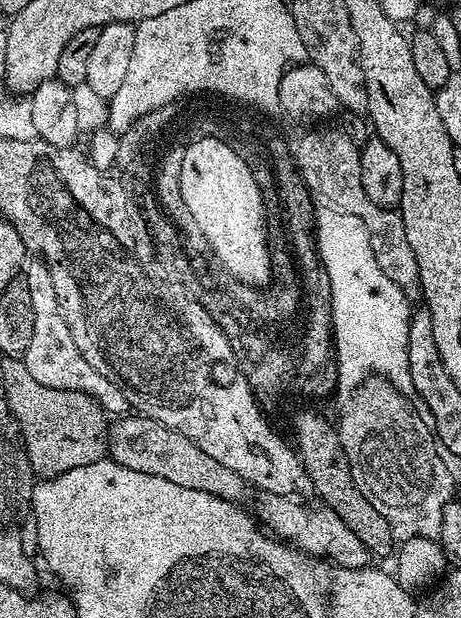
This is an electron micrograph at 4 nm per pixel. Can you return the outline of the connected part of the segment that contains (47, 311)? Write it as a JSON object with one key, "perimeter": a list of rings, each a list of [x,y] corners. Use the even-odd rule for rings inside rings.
{"perimeter":[[[35,258],[26,265],[25,279],[29,282],[29,298],[33,302],[33,342],[29,342],[29,350],[24,352],[21,359],[41,382],[41,386],[53,386],[57,390],[77,390],[81,394],[89,394],[95,399],[103,411],[115,418],[122,418],[132,411],[132,406],[121,394],[121,390],[109,378],[97,374],[89,362],[77,350],[76,335],[69,330],[67,319],[63,311],[59,309],[57,294],[53,290],[53,278],[46,263],[42,259]]]}

